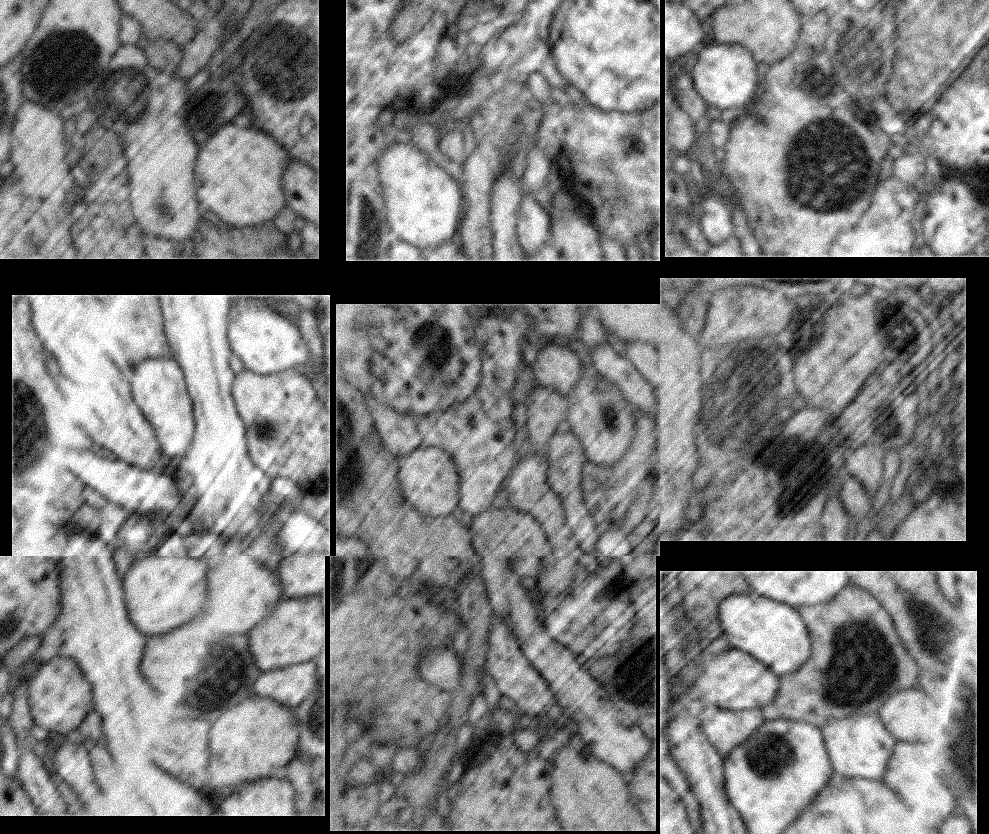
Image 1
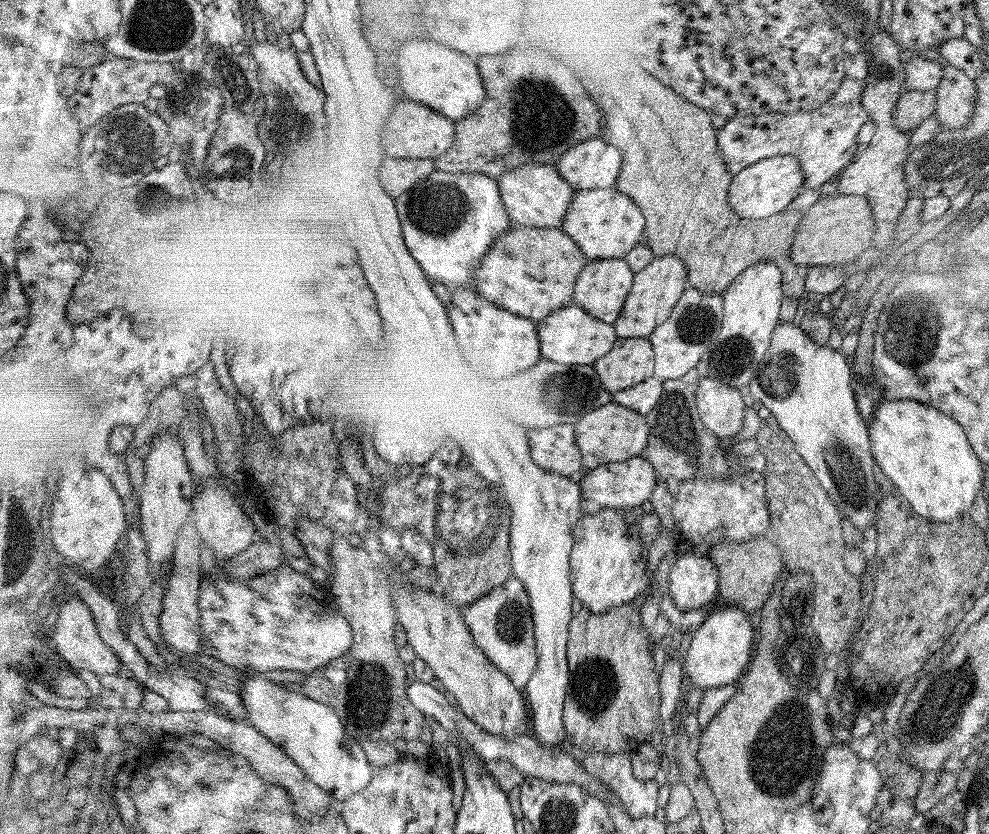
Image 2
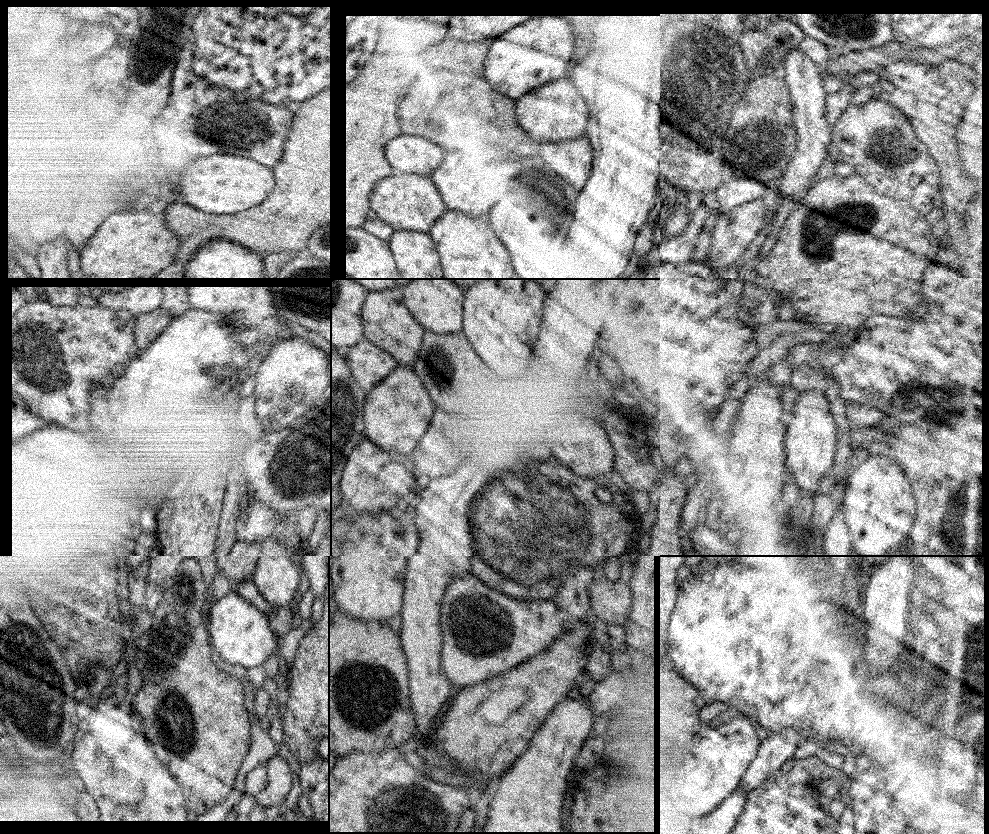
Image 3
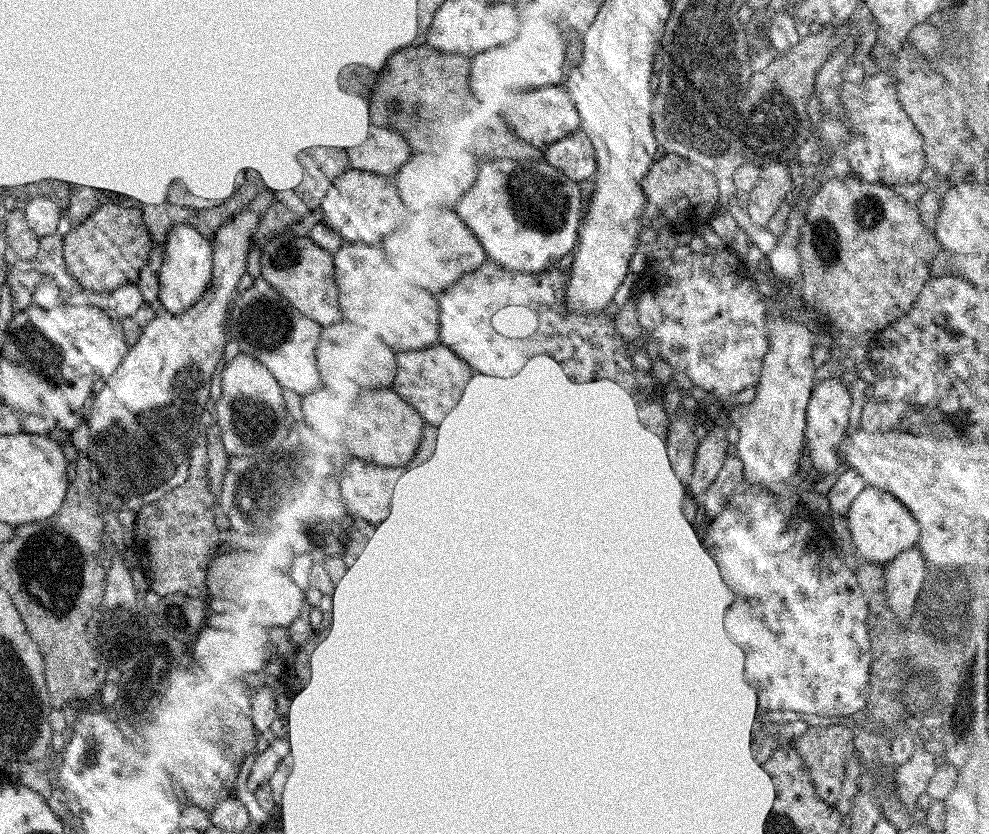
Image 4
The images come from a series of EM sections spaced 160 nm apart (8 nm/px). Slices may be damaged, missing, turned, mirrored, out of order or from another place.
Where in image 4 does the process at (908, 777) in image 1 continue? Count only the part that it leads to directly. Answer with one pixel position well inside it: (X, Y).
(362, 206)

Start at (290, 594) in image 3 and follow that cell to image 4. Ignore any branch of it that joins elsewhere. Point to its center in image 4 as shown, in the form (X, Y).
(271, 598)

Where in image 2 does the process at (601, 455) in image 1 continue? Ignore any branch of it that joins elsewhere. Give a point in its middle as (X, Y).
(956, 98)

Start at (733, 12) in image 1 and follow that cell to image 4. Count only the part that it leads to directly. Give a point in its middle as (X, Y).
(234, 578)

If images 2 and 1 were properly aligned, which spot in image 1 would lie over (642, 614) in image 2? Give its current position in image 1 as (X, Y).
(316, 375)

